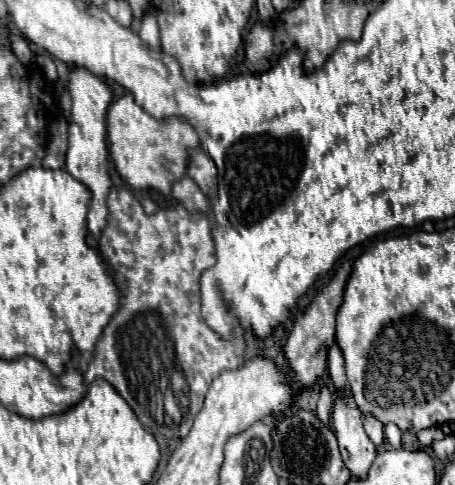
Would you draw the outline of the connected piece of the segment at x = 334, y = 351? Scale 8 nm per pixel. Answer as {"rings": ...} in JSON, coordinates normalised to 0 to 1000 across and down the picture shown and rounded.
{"rings":[[[738,705],[725,713],[725,726],[721,726],[721,767],[725,767],[738,808],[747,812],[747,804],[756,800],[756,788],[760,788],[760,767],[756,767],[756,734]]]}

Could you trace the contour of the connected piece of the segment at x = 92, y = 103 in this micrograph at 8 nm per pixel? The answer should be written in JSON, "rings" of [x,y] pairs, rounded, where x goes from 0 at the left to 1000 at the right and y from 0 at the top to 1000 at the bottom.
{"rings":[[[158,140],[154,153],[154,194],[158,194],[158,256],[149,260],[149,313],[145,313],[145,351],[171,375],[180,375],[202,408],[193,433],[193,507],[211,511],[224,470],[233,466],[233,408],[246,384],[237,359],[237,305],[233,305],[233,227],[246,206],[246,186],[229,169],[229,161],[207,157],[189,140]]]}

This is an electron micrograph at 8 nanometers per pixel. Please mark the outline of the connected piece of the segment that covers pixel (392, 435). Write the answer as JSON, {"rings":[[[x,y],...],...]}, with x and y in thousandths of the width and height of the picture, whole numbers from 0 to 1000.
{"rings":[[[848,874],[844,878],[844,899],[848,899],[848,907],[866,920],[866,924],[879,924],[879,907],[884,907],[884,887],[870,878],[870,874]]]}

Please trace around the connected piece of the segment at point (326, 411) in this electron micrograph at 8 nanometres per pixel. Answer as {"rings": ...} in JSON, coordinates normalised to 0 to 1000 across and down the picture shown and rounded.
{"rings":[[[710,792],[701,825],[697,831],[695,854],[712,876],[723,876],[730,847],[730,810],[716,792]]]}

